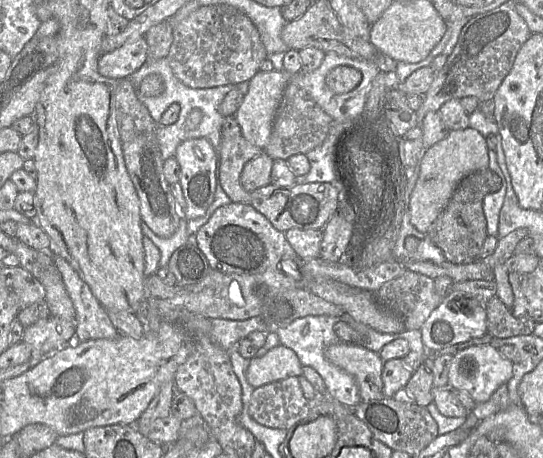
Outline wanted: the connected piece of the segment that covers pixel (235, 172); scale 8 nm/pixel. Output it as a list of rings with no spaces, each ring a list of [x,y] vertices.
[[[243,135],[223,138],[220,144],[220,181],[225,193],[235,203],[250,204],[251,192],[246,191],[240,180],[247,162],[259,157],[263,149],[253,145]]]

